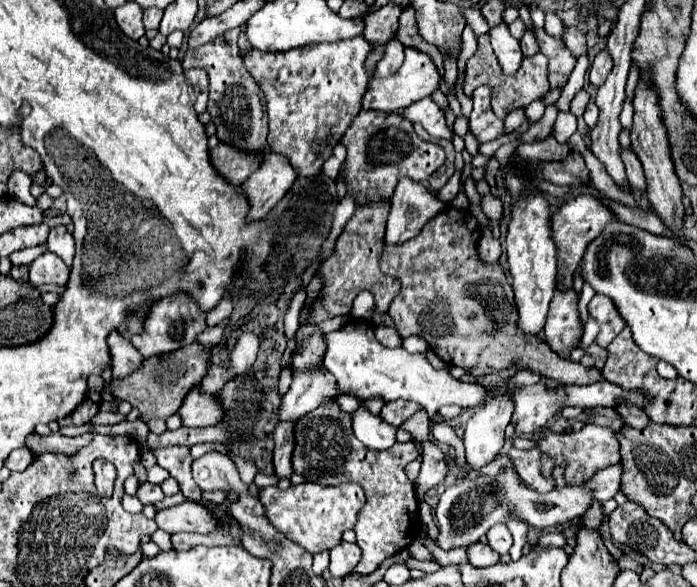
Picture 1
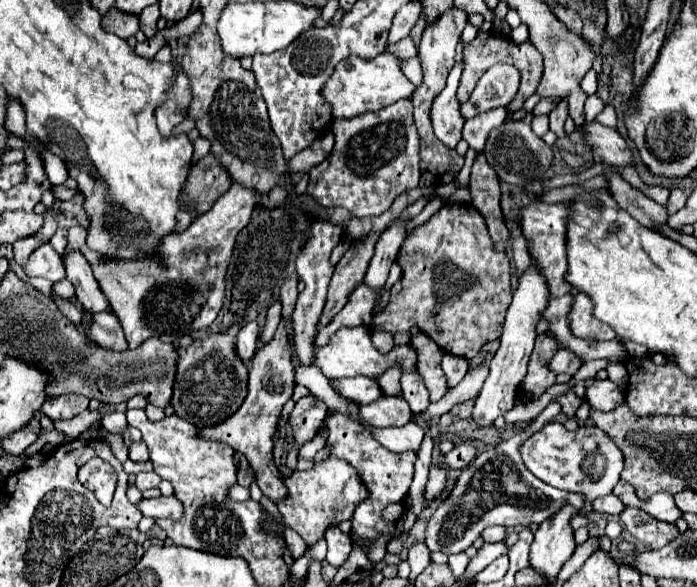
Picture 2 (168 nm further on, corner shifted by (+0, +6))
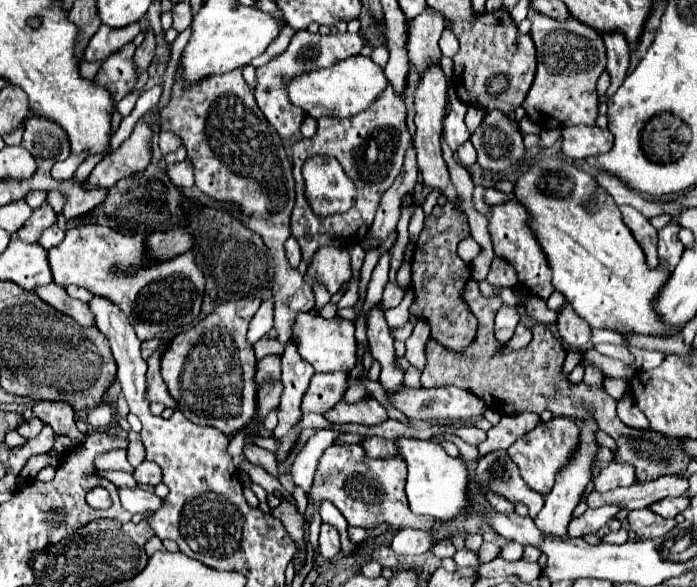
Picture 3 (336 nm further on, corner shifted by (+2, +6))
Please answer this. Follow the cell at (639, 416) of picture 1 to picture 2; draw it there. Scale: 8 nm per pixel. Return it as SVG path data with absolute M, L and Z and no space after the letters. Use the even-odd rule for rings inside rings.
M605 379L605 381L593 381L587 387L587 401L599 409L599 411L611 411L615 409L615 405L625 401L625 393L621 389L613 389L613 381Z

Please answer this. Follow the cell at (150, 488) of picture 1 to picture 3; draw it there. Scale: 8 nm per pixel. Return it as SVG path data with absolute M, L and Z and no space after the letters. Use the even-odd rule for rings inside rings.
M143 461L135 471L133 477L139 485L159 485L161 483L161 469L151 461Z

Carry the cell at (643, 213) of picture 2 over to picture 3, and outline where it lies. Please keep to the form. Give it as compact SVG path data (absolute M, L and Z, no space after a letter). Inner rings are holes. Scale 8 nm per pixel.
M623 205L621 207L621 215L623 215L625 225L635 235L637 243L647 253L647 263L653 269L659 263L659 257L657 257L657 229L649 223L649 219L645 215L641 215L637 209L633 209L629 205Z

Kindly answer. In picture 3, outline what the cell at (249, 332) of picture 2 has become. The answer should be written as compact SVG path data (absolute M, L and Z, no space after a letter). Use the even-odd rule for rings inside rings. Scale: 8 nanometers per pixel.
M263 301L261 307L257 309L257 313L253 315L251 323L249 323L247 341L255 343L259 337L269 333L271 327L273 327L273 305L271 305L271 301Z

